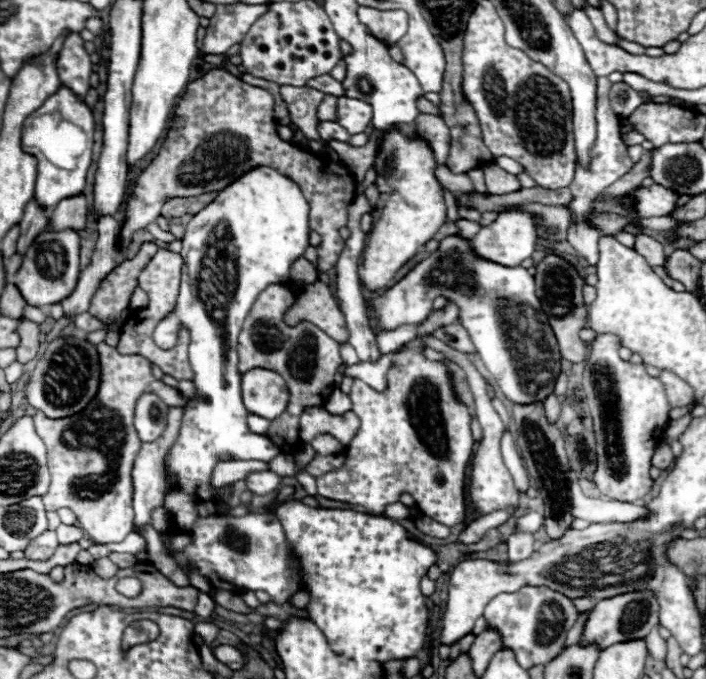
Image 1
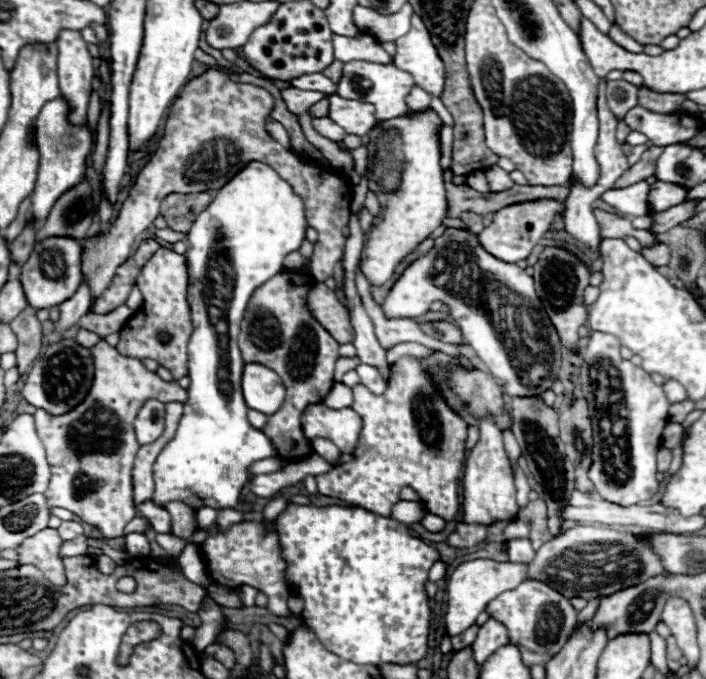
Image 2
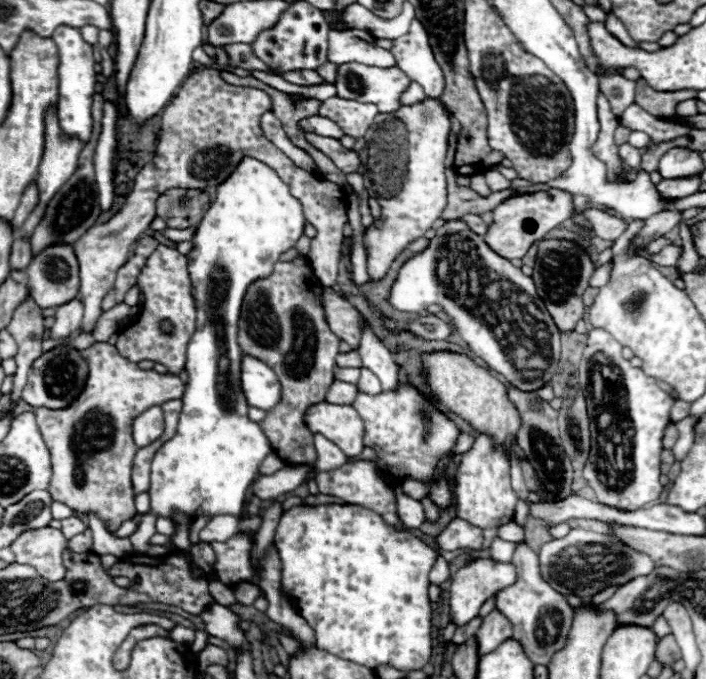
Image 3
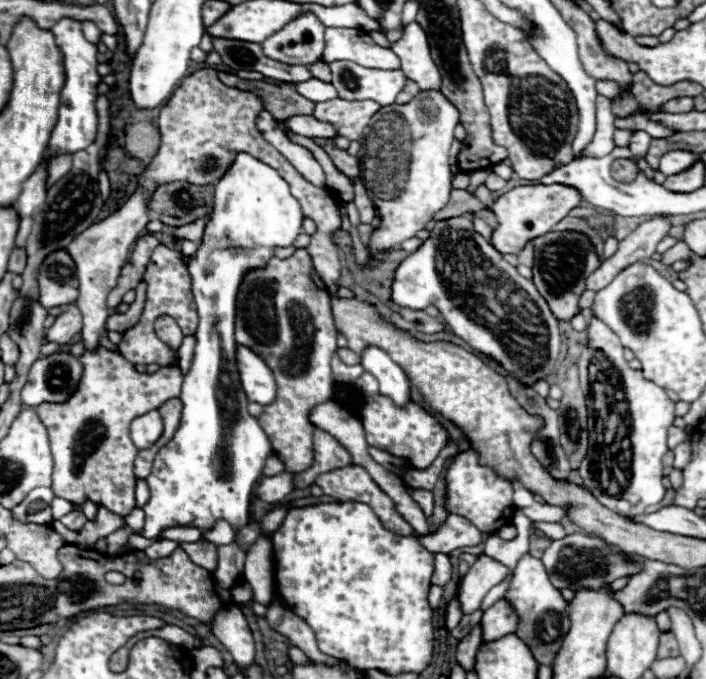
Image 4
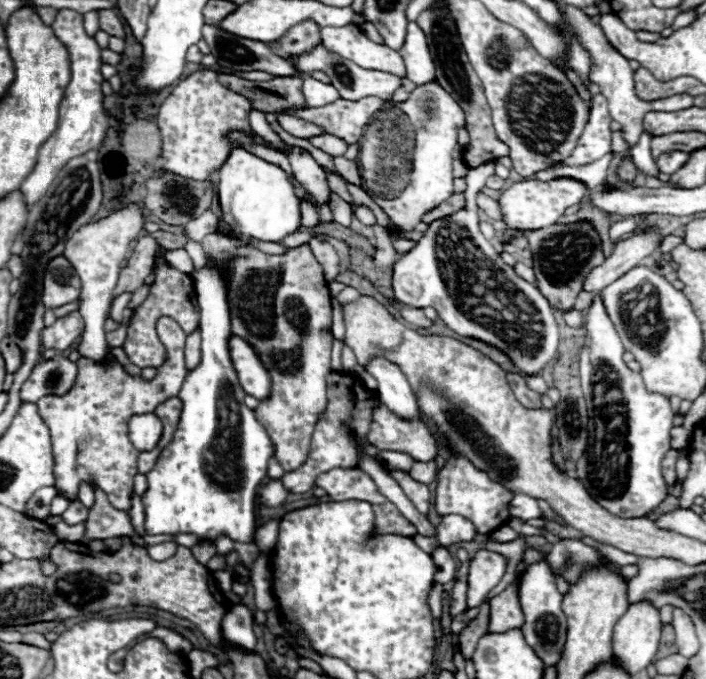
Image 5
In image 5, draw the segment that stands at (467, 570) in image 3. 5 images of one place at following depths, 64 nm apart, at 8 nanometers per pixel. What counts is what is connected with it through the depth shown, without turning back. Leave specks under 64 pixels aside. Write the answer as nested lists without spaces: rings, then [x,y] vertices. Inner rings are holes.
[[[478,550],[472,558],[470,572],[468,572],[468,592],[466,592],[466,606],[478,608],[486,594],[500,582],[504,576],[504,558],[496,552]]]

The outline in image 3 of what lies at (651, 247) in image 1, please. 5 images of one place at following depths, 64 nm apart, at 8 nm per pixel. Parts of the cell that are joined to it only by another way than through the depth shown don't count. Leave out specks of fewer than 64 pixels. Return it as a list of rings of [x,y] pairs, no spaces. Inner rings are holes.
[[[666,246],[666,248],[662,248],[658,254],[652,254],[650,260],[652,260],[654,264],[666,266],[666,264],[674,264],[676,258],[680,258],[680,254],[682,254],[680,248],[676,248],[676,246]]]

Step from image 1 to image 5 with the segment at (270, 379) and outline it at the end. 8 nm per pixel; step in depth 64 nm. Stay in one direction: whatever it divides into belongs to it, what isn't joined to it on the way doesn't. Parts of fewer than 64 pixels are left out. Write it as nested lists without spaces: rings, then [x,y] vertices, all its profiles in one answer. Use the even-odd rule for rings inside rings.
[[[232,334],[230,338],[230,356],[234,360],[234,368],[238,372],[238,380],[246,394],[254,396],[256,400],[266,400],[270,396],[270,372],[262,366],[262,360],[256,352],[244,344],[244,340]]]

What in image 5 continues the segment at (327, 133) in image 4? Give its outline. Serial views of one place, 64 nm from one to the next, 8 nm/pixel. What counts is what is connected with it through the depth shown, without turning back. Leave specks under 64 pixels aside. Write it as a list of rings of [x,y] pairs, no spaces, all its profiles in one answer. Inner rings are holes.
[[[282,114],[282,116],[278,116],[278,122],[282,124],[282,128],[286,132],[290,132],[292,136],[298,136],[298,138],[312,138],[312,136],[318,136],[318,134],[326,134],[320,126],[306,122],[302,118],[296,118],[296,116]]]

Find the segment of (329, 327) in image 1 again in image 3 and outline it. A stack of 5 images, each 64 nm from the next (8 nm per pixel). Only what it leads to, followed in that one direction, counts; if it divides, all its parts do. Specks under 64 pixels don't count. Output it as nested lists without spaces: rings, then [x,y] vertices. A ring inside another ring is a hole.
[[[322,288],[322,298],[320,298],[326,324],[330,330],[344,342],[348,342],[354,350],[358,348],[360,342],[360,328],[358,328],[358,318],[360,312],[352,308],[342,296],[338,296],[332,288]]]

